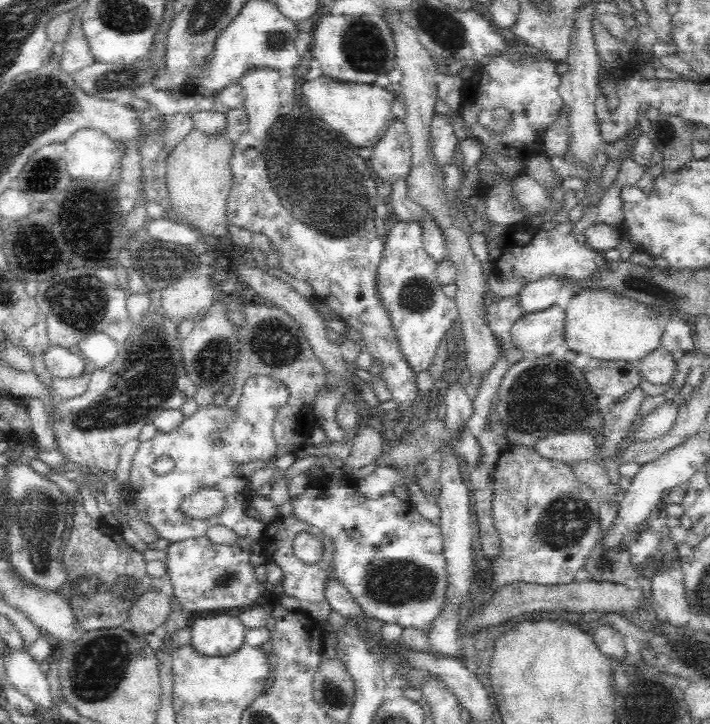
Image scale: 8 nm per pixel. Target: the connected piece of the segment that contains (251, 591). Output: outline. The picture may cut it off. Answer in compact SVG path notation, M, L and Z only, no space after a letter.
M206 535L169 543L166 548L166 575L171 584L171 595L178 600L179 608L187 614L251 608L265 594L267 587L258 581L250 555L249 549L240 547L236 542L217 546Z

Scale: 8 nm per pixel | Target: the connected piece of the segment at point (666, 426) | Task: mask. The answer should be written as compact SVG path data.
M677 400L660 404L656 410L647 414L642 422L638 422L639 425L633 429L634 442L650 441L654 437L668 434L676 422L678 413L679 404L677 404Z

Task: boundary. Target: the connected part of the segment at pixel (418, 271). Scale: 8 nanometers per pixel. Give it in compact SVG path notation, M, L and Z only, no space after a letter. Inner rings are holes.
M398 222L387 228L382 256L376 268L376 292L383 312L390 319L398 351L415 373L430 368L446 334L459 326L455 300L445 295L435 275L437 262L424 251L422 228Z

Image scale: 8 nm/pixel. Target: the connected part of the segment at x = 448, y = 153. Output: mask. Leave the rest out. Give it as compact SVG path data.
M432 114L431 141L434 155L438 158L438 167L442 169L451 163L454 149L458 143L448 114Z

